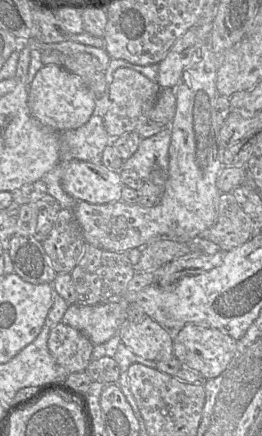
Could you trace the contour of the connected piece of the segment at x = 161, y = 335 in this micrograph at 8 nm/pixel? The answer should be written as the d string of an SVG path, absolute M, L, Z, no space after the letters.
M151 318L141 323L125 322L117 334L122 344L144 359L158 362L174 357L168 331Z

